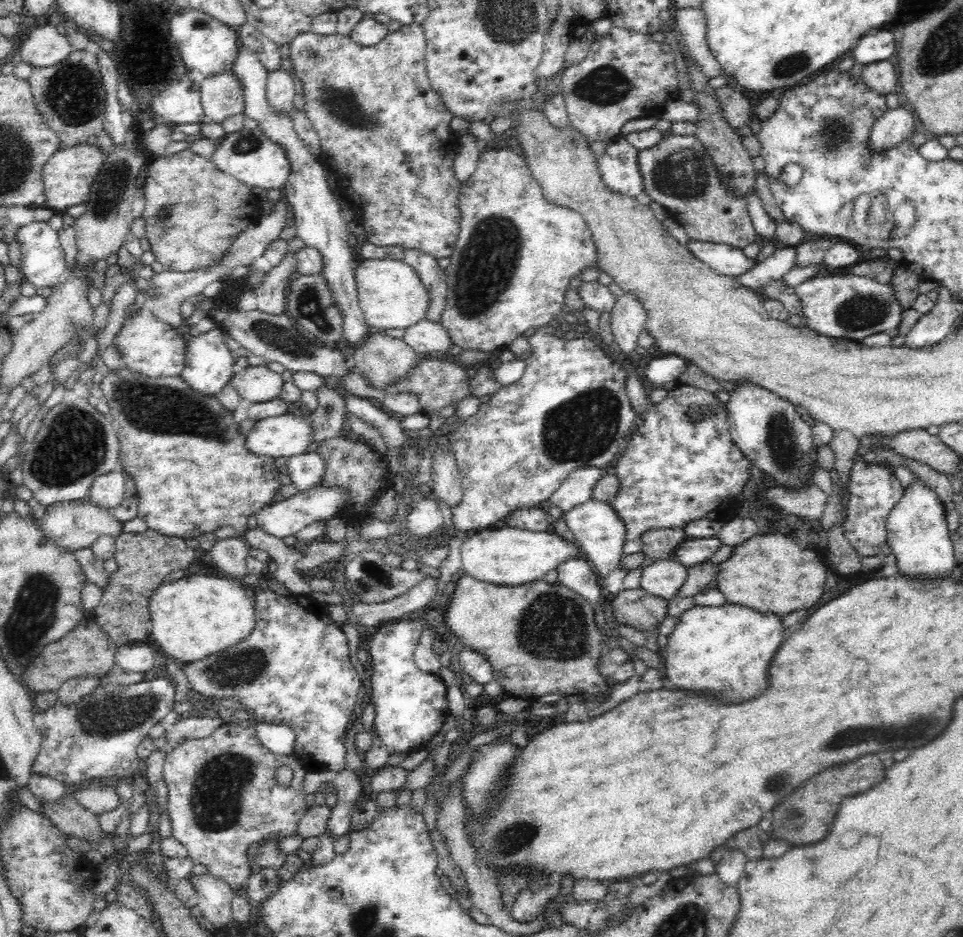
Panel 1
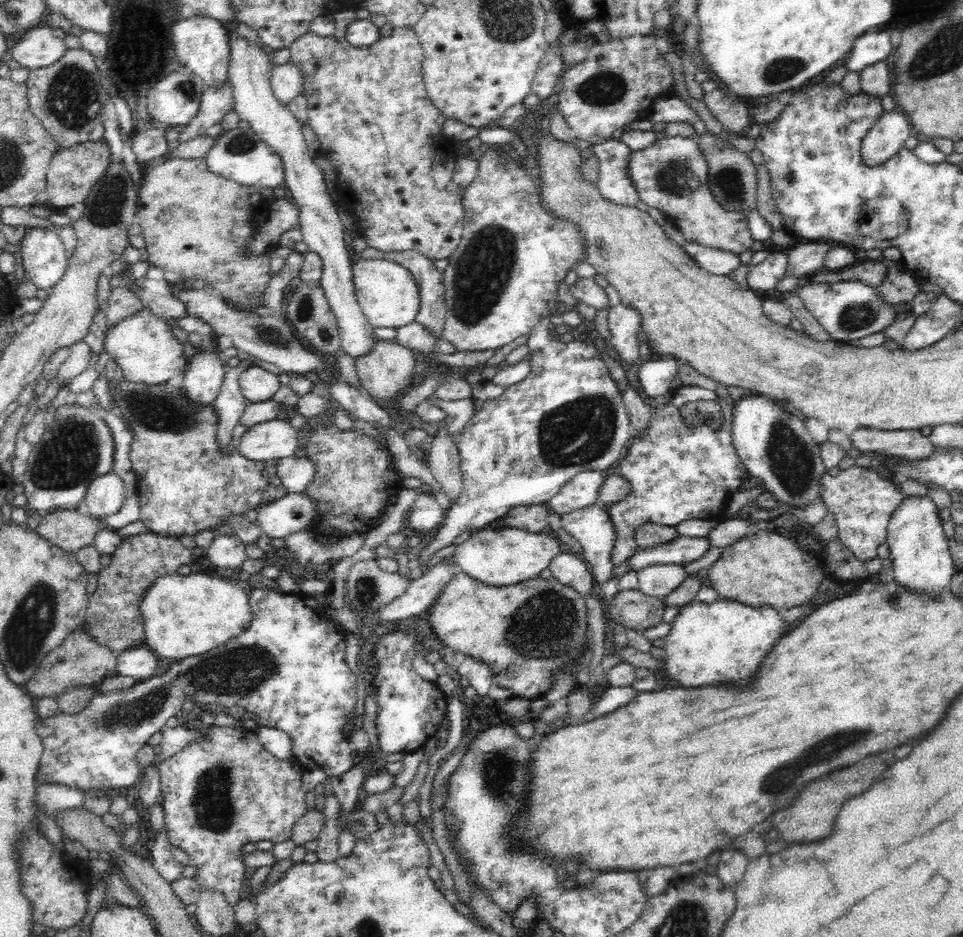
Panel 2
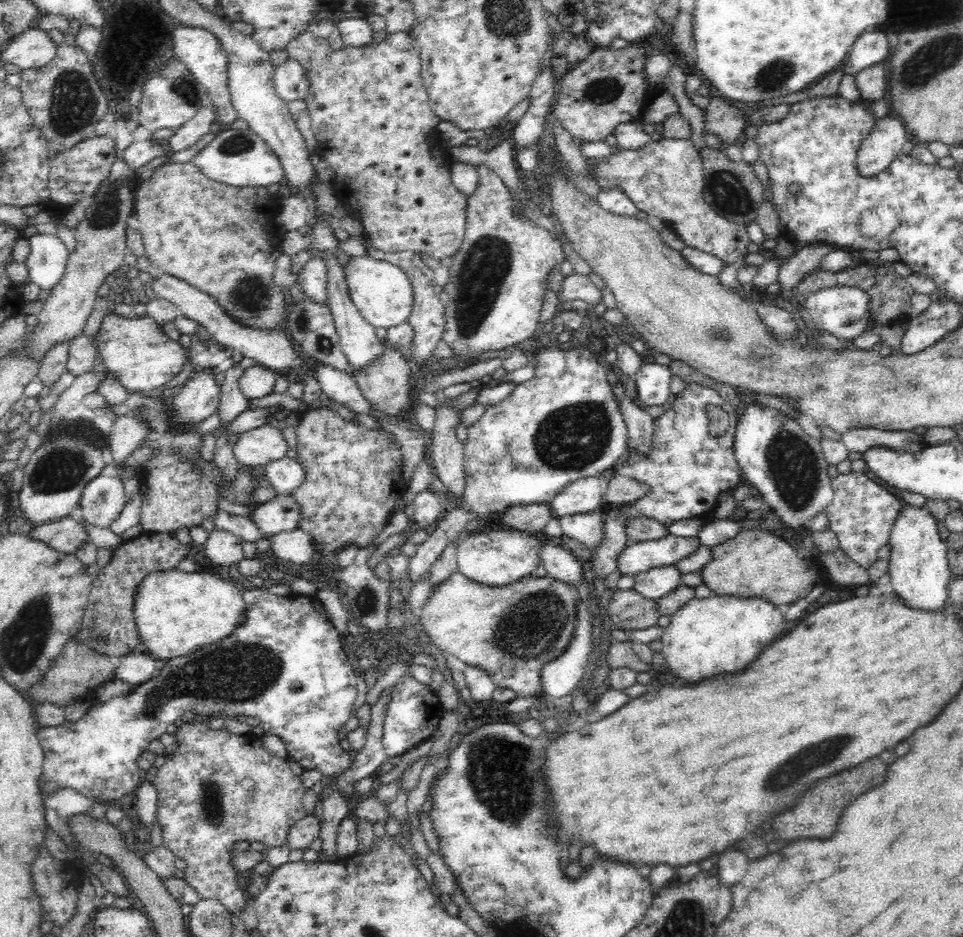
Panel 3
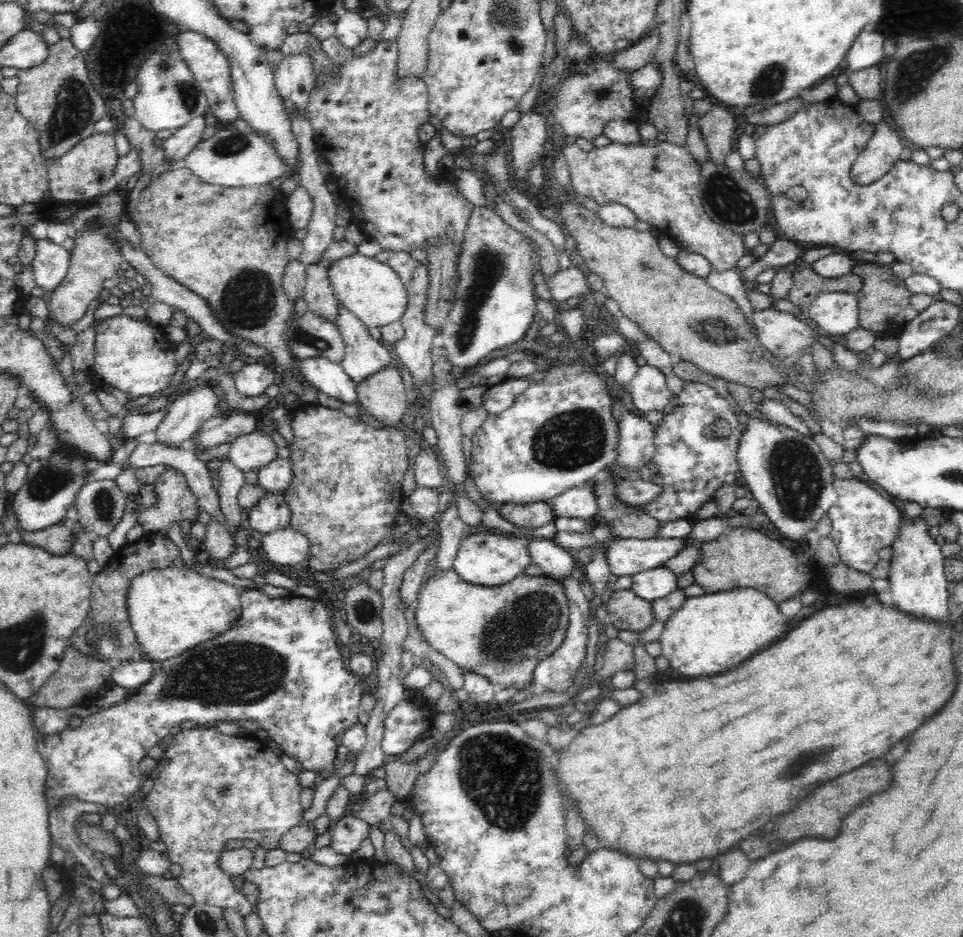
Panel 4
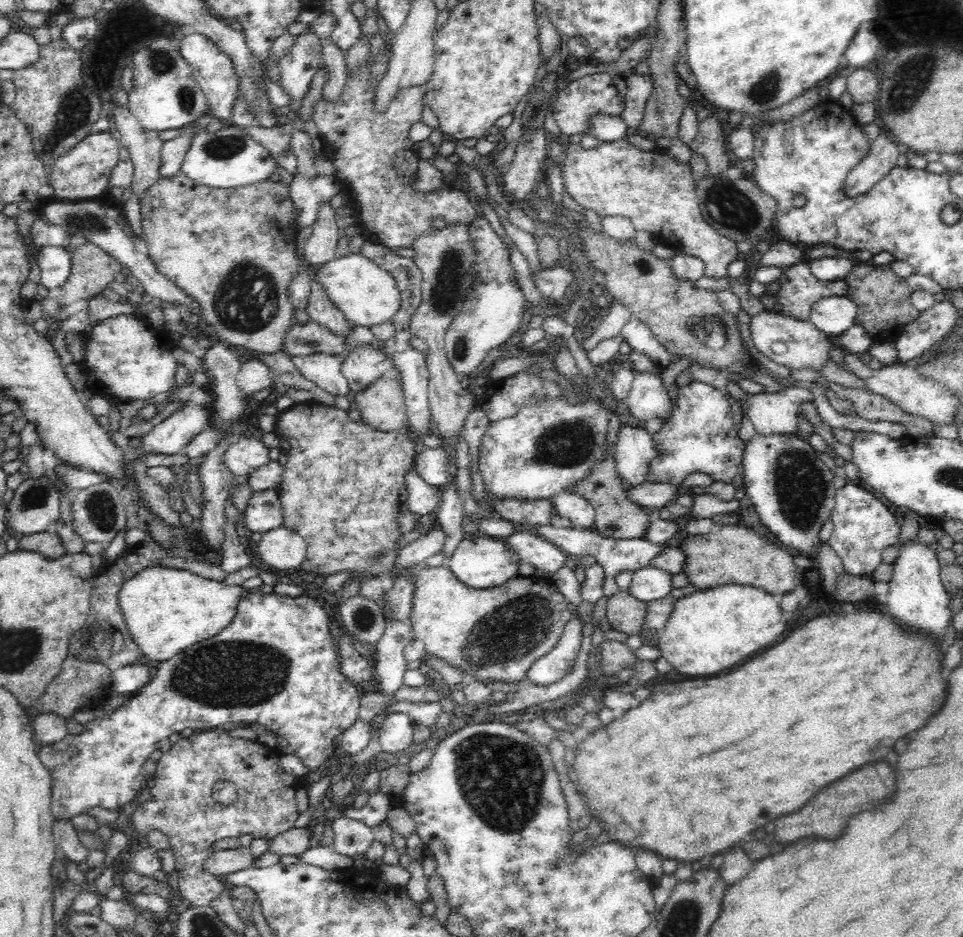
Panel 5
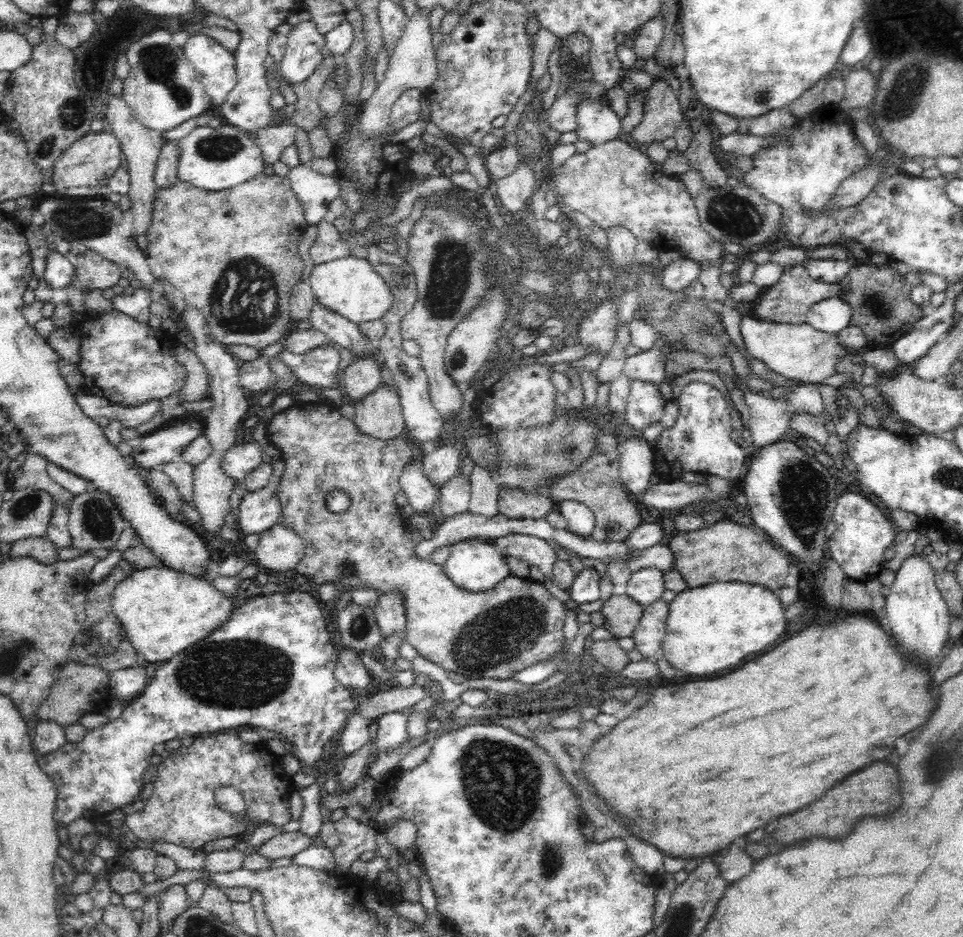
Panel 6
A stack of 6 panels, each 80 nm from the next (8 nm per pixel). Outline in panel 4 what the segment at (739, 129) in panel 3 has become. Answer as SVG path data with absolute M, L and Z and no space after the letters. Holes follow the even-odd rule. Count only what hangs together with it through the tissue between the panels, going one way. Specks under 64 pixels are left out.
M715 103L699 120L699 129L708 147L709 158L716 164L724 164L726 156L734 150L737 136L736 118L726 106Z

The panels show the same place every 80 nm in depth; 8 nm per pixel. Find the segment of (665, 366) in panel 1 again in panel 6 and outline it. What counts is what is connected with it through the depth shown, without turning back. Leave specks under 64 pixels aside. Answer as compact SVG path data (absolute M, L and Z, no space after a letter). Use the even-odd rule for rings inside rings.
M632 381L625 409L628 428L642 430L662 419L666 403L660 389L646 381Z

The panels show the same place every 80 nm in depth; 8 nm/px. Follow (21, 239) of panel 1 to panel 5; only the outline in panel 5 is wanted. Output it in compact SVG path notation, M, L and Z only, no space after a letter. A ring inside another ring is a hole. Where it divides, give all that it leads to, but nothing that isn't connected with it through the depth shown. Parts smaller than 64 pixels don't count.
M49 244L42 246L36 255L36 263L41 270L39 286L44 286L48 290L61 288L70 276L71 256L65 247L55 247Z

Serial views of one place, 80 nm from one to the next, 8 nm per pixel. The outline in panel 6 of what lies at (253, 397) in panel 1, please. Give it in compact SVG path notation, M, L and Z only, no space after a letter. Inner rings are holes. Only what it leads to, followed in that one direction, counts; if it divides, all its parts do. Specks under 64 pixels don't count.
M278 341L263 348L260 351L260 356L255 360L240 362L239 386L256 393L272 391L276 376L268 362L272 362L282 350L283 346Z

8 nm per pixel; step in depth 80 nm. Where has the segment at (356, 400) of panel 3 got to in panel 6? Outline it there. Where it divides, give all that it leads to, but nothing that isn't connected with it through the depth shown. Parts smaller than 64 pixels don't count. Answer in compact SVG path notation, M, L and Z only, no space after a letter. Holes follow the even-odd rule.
M332 345L320 346L304 354L294 354L292 351L282 350L279 359L290 366L300 383L341 390L342 377L338 376L340 351Z

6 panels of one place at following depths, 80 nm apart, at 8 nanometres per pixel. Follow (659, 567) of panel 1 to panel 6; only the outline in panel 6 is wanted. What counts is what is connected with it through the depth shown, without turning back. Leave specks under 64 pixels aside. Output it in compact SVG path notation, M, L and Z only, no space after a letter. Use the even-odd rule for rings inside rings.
M642 568L633 572L626 584L625 594L644 606L656 602L665 589L662 571L653 568Z

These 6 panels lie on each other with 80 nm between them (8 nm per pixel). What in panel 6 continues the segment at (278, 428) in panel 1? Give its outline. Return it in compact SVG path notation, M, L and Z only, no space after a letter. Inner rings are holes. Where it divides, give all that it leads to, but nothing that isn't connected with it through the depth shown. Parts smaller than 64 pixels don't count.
M257 442L236 444L223 455L221 461L223 473L232 480L242 482L251 470L263 463L262 454L262 448Z

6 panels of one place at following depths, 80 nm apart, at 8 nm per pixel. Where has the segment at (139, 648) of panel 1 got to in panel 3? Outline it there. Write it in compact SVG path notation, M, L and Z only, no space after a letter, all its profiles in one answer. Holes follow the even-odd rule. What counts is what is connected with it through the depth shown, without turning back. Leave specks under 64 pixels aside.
M131 653L118 658L116 665L115 678L135 686L150 680L154 676L156 659L152 659L148 654L138 654L136 656Z

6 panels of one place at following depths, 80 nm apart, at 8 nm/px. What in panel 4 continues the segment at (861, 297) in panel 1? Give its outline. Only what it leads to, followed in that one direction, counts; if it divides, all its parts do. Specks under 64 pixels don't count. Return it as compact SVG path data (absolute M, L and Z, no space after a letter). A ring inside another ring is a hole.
M834 291L818 294L812 304L810 304L808 314L817 322L822 330L829 332L835 339L841 339L845 334L860 327L858 297L856 292Z

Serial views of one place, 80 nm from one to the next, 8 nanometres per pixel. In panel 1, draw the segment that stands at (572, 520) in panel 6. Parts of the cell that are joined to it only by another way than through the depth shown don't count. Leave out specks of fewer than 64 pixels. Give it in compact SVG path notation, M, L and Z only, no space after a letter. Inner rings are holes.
M584 466L572 470L568 478L562 482L549 501L564 513L592 499L593 486L607 470L594 466Z

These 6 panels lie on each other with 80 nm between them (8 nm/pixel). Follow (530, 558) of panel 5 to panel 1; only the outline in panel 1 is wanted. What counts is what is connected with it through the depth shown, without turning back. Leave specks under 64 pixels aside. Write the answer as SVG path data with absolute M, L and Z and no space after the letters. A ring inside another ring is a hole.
M586 558L568 559L557 566L556 572L560 583L581 594L587 601L593 604L602 601L598 575Z

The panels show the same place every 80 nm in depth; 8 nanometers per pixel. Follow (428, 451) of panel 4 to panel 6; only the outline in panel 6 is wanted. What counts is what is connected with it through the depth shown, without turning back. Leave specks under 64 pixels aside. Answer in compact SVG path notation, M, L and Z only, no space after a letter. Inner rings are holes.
M439 444L434 452L417 457L422 463L422 471L432 484L440 486L448 482L460 470L462 463L460 448Z

